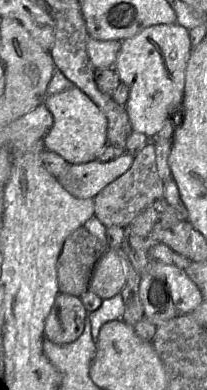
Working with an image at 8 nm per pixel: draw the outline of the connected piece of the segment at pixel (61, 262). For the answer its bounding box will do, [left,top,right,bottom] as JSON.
[57,226,106,297]

